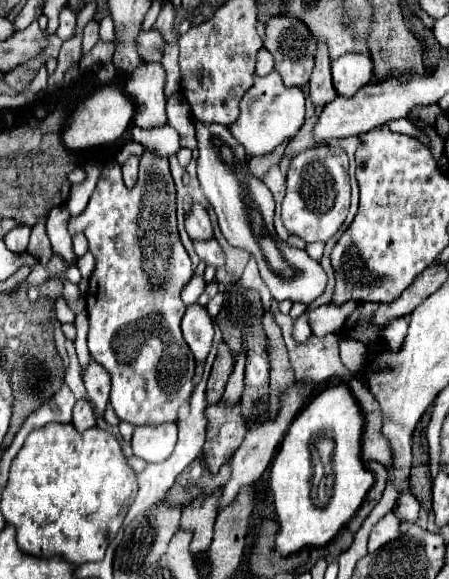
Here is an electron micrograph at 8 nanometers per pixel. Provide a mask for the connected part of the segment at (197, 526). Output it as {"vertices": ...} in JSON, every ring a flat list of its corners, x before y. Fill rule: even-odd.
{"vertices":[[214,490,214,494,206,494,206,498,196,498,182,512,180,528,194,532,194,538,190,544,190,550,194,554,208,550,212,544,212,526,218,514,220,492,222,490]]}

